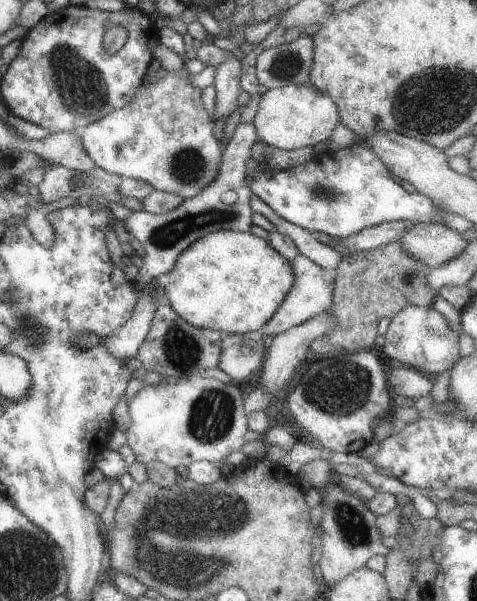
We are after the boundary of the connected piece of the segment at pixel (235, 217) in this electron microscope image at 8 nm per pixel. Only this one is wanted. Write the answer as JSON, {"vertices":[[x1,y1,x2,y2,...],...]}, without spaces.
{"vertices":[[234,121,231,131,232,135,222,154,222,164,218,168,218,176,213,184,164,214,134,211,126,220,122,220,126,232,130,232,144,247,142,268,130,282,139,293,150,280,172,270,180,254,203,236,220,230,251,232,253,212,250,208,250,198,253,194,248,186,245,170,246,162,252,158,253,145,258,140,252,123]]}

